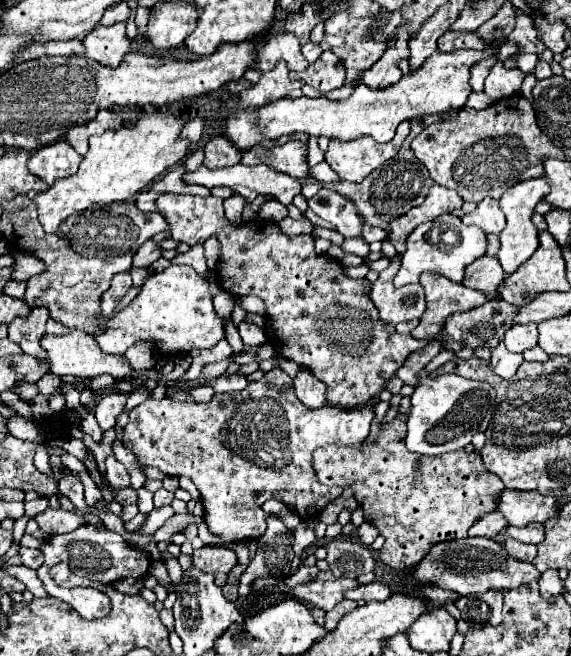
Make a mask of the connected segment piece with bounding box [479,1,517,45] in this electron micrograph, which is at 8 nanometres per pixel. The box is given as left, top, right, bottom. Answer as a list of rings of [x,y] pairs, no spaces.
[[[507,1],[487,23],[483,23],[479,29],[481,29],[481,35],[485,35],[485,43],[489,45],[491,43],[491,37],[493,37],[493,29],[495,27],[501,27],[505,31],[505,35],[509,35],[515,27],[515,5],[511,1]]]

